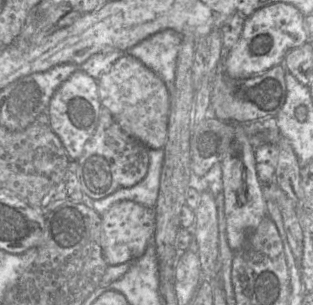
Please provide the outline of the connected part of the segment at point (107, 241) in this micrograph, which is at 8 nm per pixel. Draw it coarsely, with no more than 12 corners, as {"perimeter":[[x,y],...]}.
{"perimeter":[[130,200],[101,215],[108,266],[132,263],[152,242],[155,210]]}

